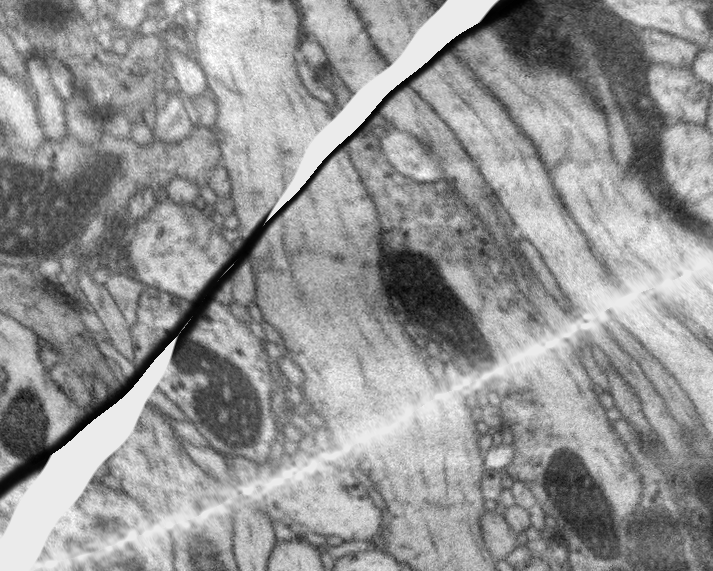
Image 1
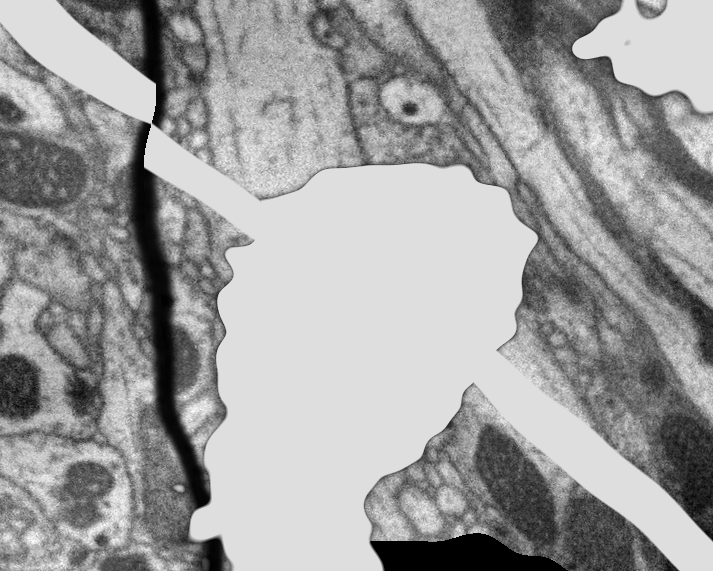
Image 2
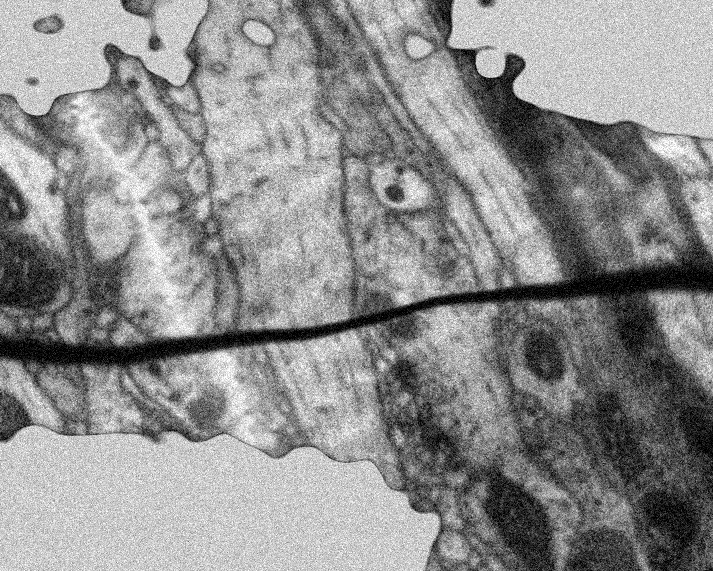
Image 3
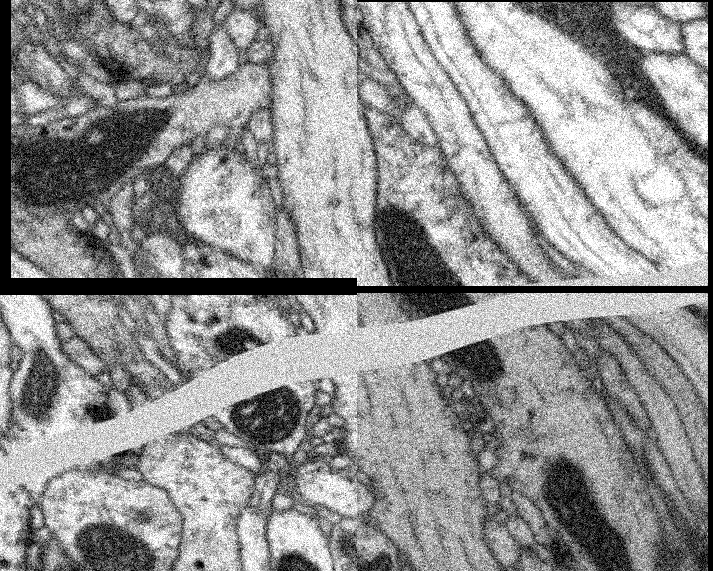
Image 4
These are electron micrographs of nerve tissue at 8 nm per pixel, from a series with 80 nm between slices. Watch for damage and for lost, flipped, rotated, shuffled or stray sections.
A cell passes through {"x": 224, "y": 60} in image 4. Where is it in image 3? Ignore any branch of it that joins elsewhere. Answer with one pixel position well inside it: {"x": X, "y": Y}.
{"x": 152, "y": 169}

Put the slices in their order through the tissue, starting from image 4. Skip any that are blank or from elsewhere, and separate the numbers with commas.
4, 1, 2, 3

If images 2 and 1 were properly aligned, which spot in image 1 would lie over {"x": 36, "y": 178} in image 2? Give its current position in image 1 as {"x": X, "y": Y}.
{"x": 26, "y": 227}

